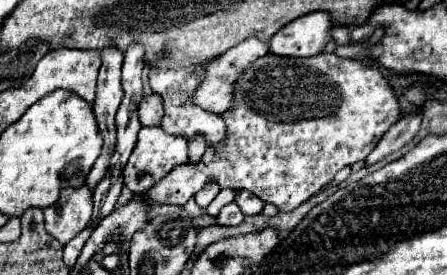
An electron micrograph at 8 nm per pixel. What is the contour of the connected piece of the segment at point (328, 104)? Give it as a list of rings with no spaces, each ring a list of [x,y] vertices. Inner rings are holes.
[[[319,53],[309,59],[265,55],[241,75],[235,87],[235,109],[223,113],[223,121],[227,123],[227,143],[219,147],[219,151],[207,149],[199,165],[185,163],[183,167],[175,167],[175,171],[141,197],[149,205],[185,205],[209,179],[217,179],[221,189],[247,189],[265,203],[273,203],[287,213],[319,193],[339,169],[363,161],[399,117],[401,105],[377,67],[367,67],[361,61],[343,59],[335,53]]]

